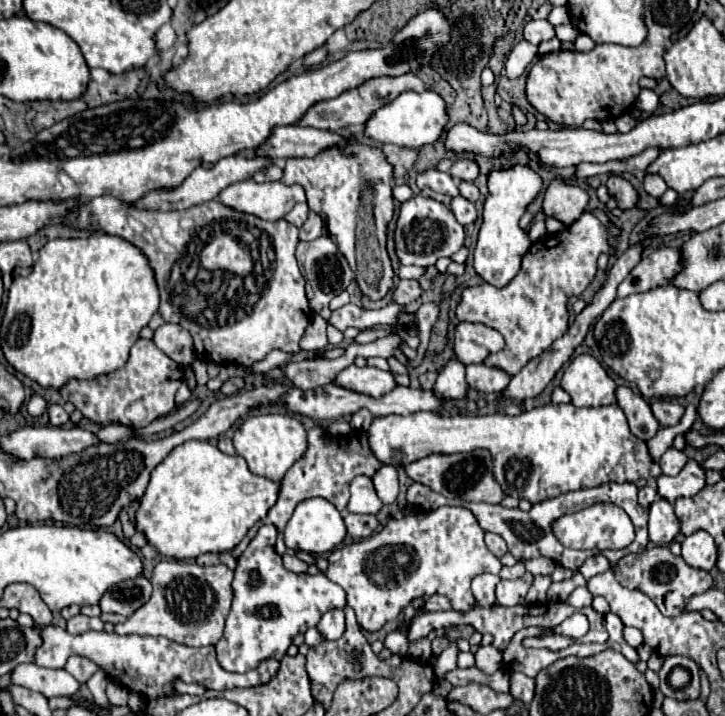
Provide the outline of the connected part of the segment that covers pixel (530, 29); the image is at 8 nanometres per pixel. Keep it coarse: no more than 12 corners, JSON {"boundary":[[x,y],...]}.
{"boundary":[[528,21],[524,39],[538,45],[554,37],[554,27],[546,21]]}

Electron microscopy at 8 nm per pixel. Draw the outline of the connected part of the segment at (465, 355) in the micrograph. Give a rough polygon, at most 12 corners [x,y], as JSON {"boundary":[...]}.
{"boundary":[[460,321],[454,355],[482,363],[504,349],[504,339],[484,323]]}

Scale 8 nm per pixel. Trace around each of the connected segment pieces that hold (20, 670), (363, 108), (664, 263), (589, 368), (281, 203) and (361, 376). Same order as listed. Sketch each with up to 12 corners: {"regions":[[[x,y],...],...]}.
{"regions":[[[22,663],[12,683],[50,697],[72,697],[80,683],[66,669]],[[416,75],[368,79],[314,103],[302,127],[353,136],[404,91],[424,91]],[[660,247],[618,285],[618,297],[668,285],[682,271],[680,247]],[[592,355],[566,367],[560,387],[576,407],[616,401],[616,383]],[[244,179],[218,199],[236,211],[278,221],[306,201],[300,185]],[[350,365],[336,385],[382,397],[396,387],[390,371]]]}

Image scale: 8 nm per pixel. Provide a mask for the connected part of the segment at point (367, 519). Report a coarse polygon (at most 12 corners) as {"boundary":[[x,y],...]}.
{"boundary":[[344,513],[348,533],[366,539],[378,527],[374,515]]}

